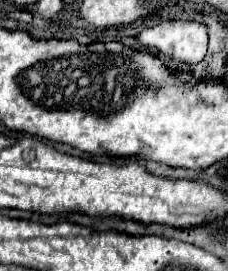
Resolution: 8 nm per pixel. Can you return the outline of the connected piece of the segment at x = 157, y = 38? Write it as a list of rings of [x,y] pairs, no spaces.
[[[165,20],[139,34],[139,44],[159,54],[173,54],[173,60],[195,66],[207,52],[207,28],[199,22]]]

